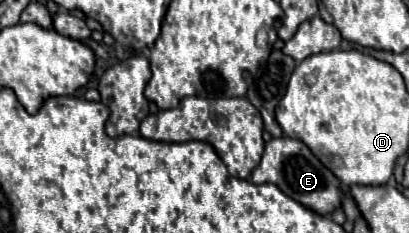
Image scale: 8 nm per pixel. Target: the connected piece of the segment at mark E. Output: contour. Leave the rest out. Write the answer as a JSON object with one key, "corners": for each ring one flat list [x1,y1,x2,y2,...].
{"corners":[[287,136,273,138,271,142,265,144,263,158,261,158,259,166,253,170,251,180,255,184,271,182,271,184,279,186,289,198,293,198,299,204,315,210,317,214,327,214,327,216,337,206,341,206,341,194,349,192,349,188,343,186,333,176,333,172,327,166,323,166,319,162,319,158,301,140,293,140,293,138,287,138]]}

